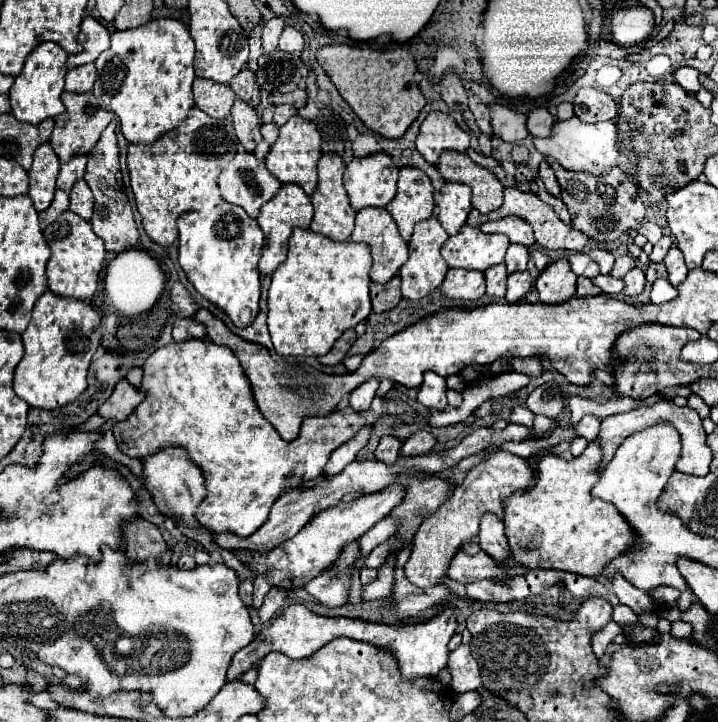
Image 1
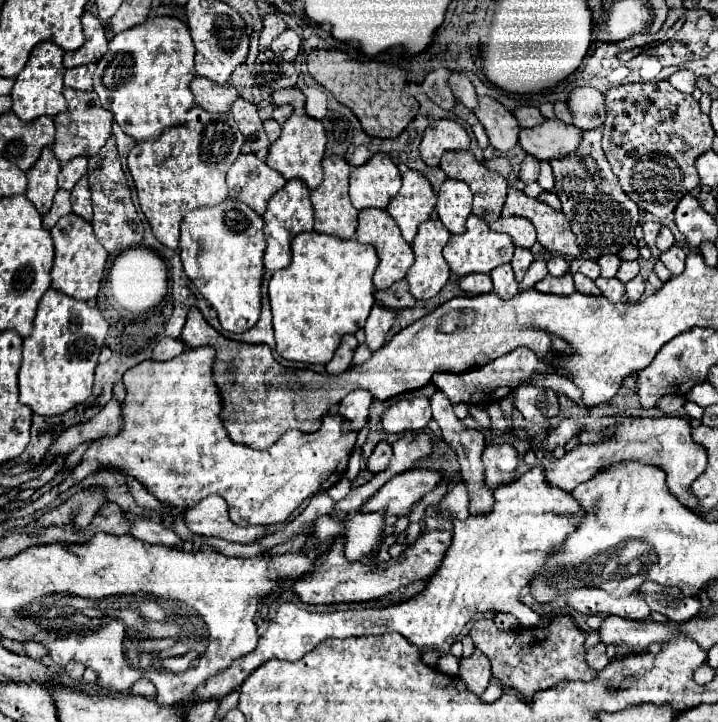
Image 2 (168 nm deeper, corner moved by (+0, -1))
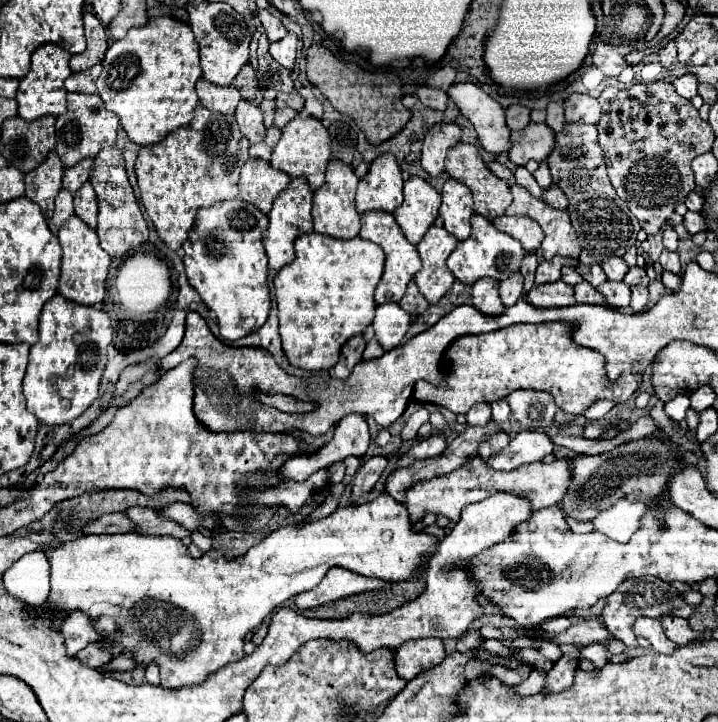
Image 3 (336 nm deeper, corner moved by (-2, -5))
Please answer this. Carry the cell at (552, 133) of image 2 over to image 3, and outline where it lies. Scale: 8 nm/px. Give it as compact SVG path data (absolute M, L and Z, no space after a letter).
M530 123L522 131L512 131L512 149L508 159L516 165L526 165L530 159L542 163L554 149L554 131L546 123Z

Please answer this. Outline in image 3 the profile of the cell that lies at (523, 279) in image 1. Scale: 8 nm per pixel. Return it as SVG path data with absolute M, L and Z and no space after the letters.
M554 257L550 261L542 261L536 269L536 285L544 285L544 283L552 283L560 279L560 267L562 265L572 265L576 267L578 261L576 259L564 259L564 257Z

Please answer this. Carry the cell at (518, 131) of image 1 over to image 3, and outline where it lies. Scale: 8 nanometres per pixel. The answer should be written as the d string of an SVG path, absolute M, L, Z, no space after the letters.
M454 83L448 89L450 99L458 105L460 113L472 121L482 147L490 153L506 153L510 143L510 129L506 125L506 111L496 99L474 83Z

